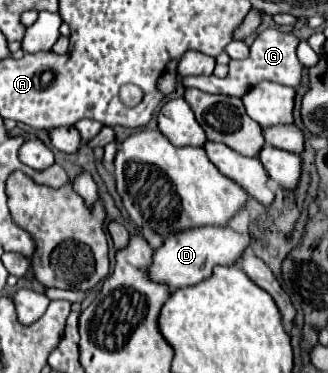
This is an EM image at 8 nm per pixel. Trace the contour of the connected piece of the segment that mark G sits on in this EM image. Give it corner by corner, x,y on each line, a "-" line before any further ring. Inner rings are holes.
263,30
257,34
253,46
251,46
251,54
245,60
231,60
229,64
229,76
227,78
217,78
217,76
185,76
183,78
183,86
185,88
197,88
201,92
209,92
209,94
227,94
227,96
241,96
245,94
245,90
249,86
253,86
253,82
261,82
261,80
273,80
285,86
297,86
301,82
301,72
303,66
297,60
297,48
299,40
293,34
285,34
279,30

